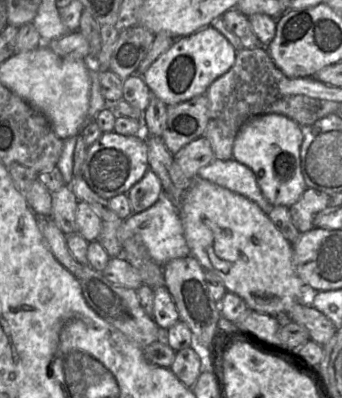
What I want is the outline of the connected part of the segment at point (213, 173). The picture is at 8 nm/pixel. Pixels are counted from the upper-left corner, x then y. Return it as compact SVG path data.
M235 159L213 160L201 168L196 177L208 180L234 193L240 194L255 202L269 217L272 210L263 196L253 171Z

